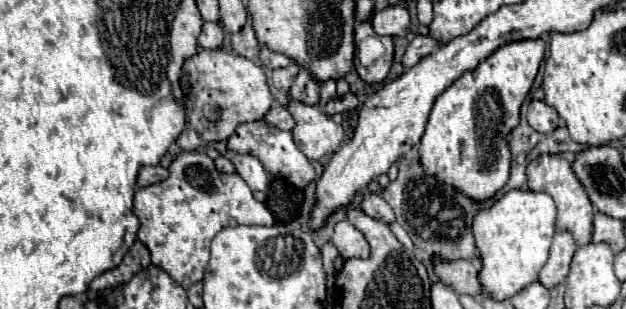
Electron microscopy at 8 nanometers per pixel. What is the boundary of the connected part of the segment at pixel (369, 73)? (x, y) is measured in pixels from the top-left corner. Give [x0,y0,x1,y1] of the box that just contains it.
[356,37,394,85]

